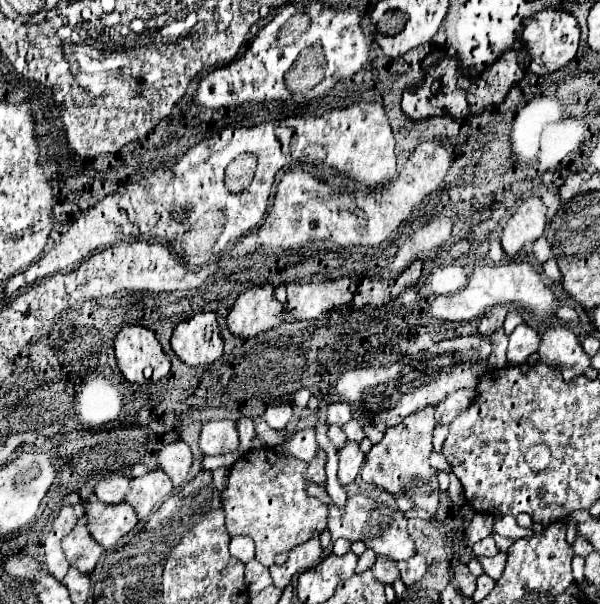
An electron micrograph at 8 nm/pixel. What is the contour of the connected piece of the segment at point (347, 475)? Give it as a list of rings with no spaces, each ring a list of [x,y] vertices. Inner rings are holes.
[[[346,444],[338,454],[340,454],[338,482],[344,486],[344,484],[350,484],[358,476],[360,466],[364,462],[364,454],[358,450],[358,444]]]

